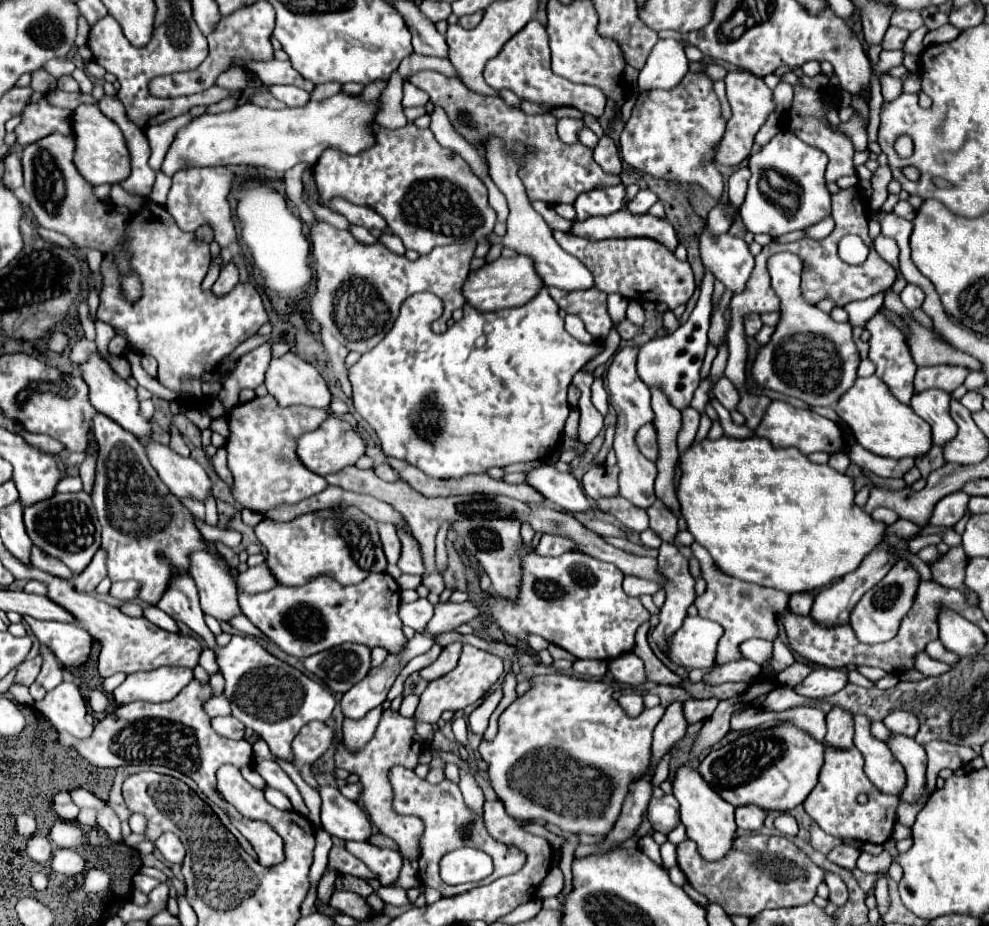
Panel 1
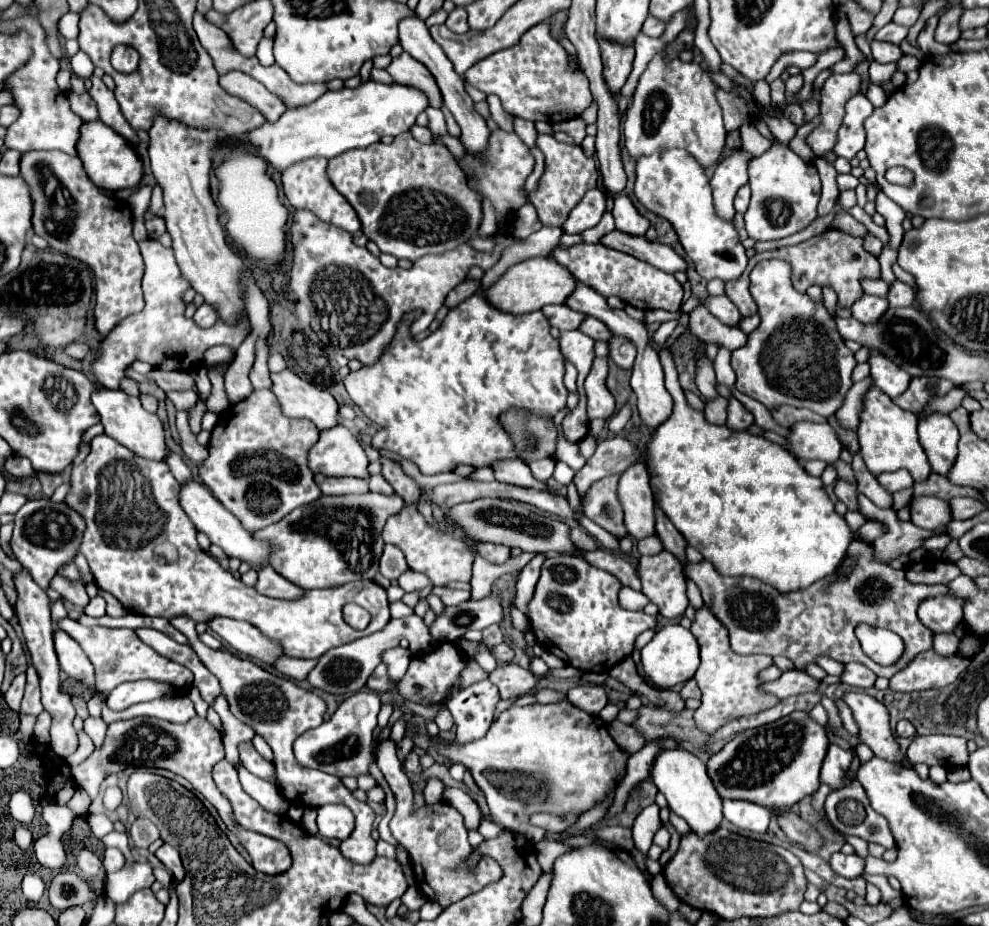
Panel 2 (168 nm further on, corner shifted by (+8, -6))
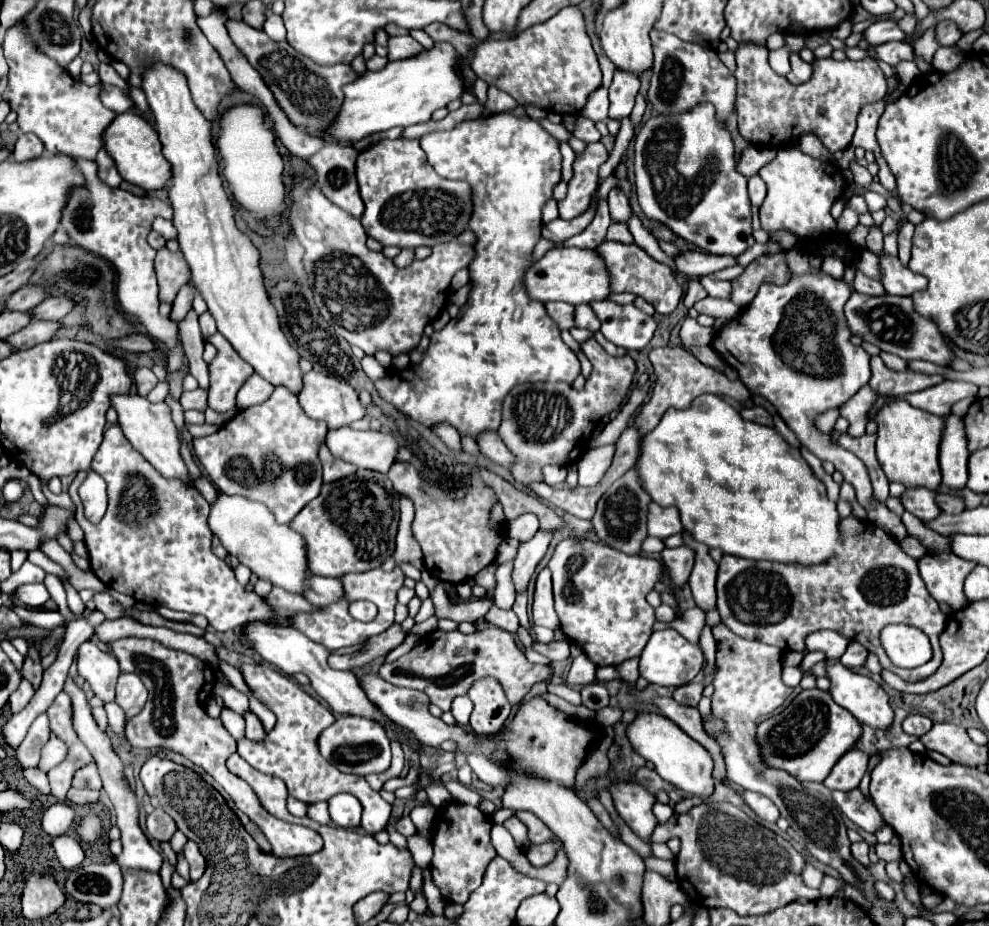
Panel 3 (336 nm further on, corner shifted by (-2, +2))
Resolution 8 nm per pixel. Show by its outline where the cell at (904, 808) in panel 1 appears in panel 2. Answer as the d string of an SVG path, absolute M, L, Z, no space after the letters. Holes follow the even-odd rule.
M915 736L907 750L907 758L911 766L927 764L927 766L965 766L969 760L969 752L965 746L965 738L957 736Z

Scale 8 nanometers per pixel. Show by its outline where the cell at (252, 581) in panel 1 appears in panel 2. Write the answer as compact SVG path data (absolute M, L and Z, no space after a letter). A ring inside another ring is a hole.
M265 566L259 570L259 578L253 586L259 594L269 596L269 598L283 598L283 600L295 600L301 596L301 588L287 582L283 576L279 576L271 566Z

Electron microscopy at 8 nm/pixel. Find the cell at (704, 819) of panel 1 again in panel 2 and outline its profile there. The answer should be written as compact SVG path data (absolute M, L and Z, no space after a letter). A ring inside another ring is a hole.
M679 748L661 750L655 760L655 766L653 766L653 782L659 788L659 792L665 794L669 810L675 812L677 816L681 816L697 836L703 838L721 826L721 822L723 822L721 798L717 796L713 784L707 776L705 762L701 762L695 754L691 754L687 750L679 750Z

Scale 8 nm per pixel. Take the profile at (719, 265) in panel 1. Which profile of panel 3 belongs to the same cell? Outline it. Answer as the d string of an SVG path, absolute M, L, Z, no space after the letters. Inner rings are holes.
M697 104L681 114L655 114L635 138L635 192L641 212L655 222L665 224L675 236L709 252L739 256L755 244L751 236L751 200L747 196L747 178L737 172L735 148L731 134L717 120L711 104Z

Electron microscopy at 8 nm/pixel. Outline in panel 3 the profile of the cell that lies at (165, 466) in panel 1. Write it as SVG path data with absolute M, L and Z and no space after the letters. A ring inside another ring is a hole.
M217 496L217 502L211 506L211 514L209 514L209 526L213 530L213 534L221 540L221 544L225 546L225 550L235 556L243 566L247 566L253 574L257 574L257 578L269 580L273 586L279 586L291 594L299 594L303 596L307 586L305 580L309 576L309 568L307 568L307 544L303 540L303 536L299 532L295 532L289 524L279 524L275 520L275 516L269 512L267 506L259 504L259 502L251 502L251 500L243 500L241 496Z

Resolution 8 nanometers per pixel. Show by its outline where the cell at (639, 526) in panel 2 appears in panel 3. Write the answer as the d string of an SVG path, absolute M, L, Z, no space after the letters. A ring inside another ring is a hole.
M653 502L649 508L647 530L649 530L649 536L655 536L655 538L669 538L673 534L681 534L683 524L679 520L679 510L673 506L663 508Z

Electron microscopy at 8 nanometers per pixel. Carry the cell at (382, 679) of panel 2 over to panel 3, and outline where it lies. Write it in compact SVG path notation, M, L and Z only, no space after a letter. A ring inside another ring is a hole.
M491 626L477 630L475 634L463 634L459 630L455 632L435 630L399 660L383 664L379 668L379 674L383 680L395 686L417 688L427 692L431 702L447 712L451 710L451 702L455 696L467 694L473 682L485 676L493 676L503 686L511 706L519 706L535 682L549 680L553 676L553 668L545 664L531 664L525 658L525 654L517 648L509 632Z

